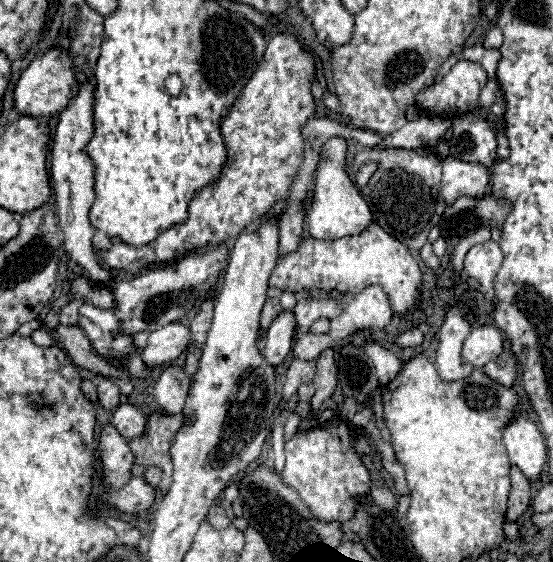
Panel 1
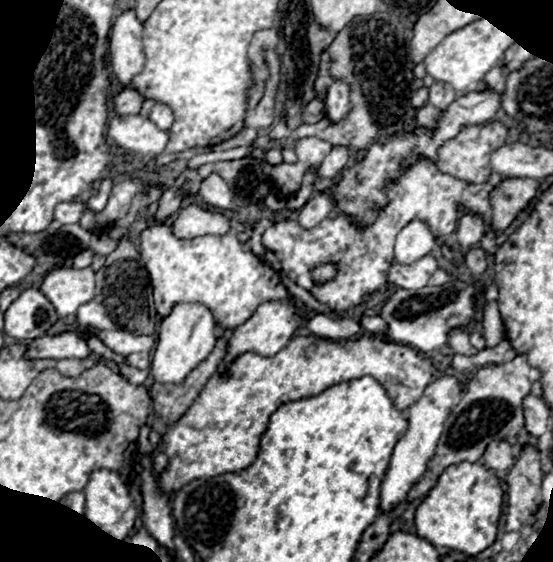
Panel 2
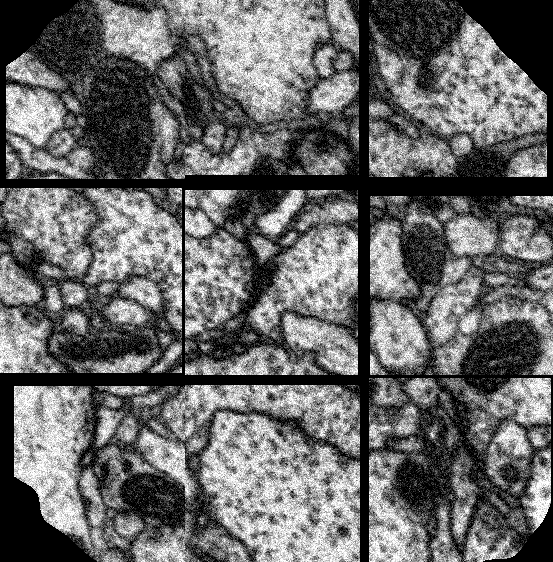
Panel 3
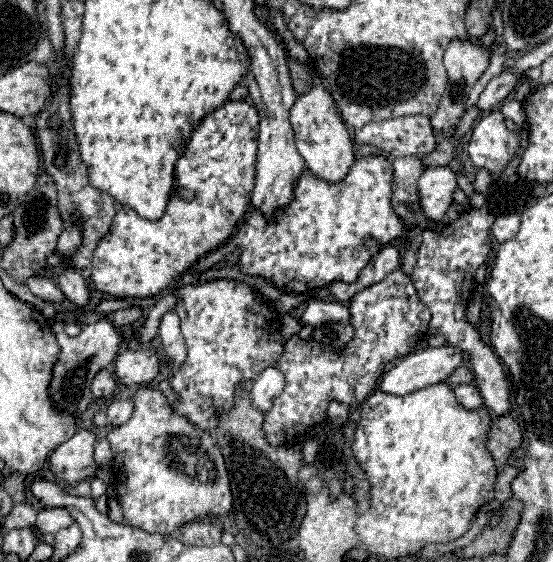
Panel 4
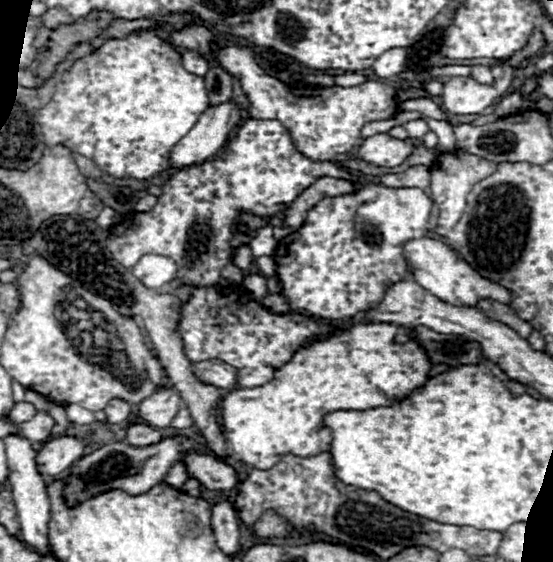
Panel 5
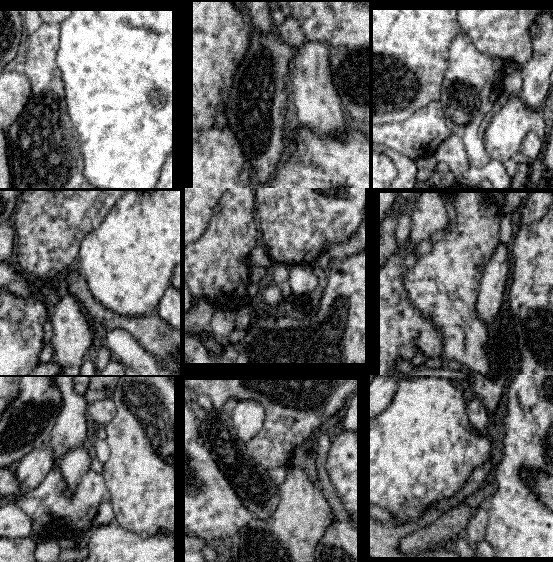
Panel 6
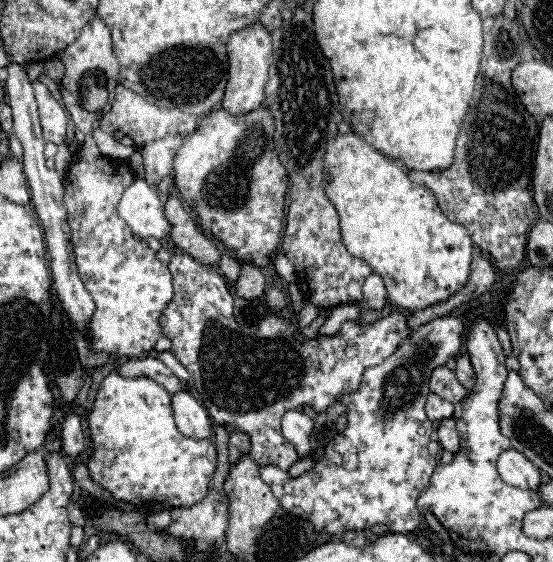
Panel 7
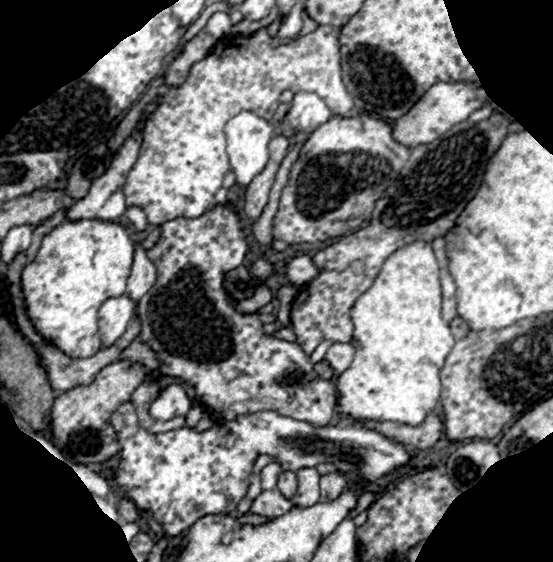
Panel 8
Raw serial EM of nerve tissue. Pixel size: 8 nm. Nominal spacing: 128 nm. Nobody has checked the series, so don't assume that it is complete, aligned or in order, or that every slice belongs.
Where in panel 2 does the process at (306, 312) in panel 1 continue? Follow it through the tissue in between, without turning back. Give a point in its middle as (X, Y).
(364, 254)

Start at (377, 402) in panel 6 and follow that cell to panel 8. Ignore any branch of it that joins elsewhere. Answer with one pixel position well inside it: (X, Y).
(115, 314)

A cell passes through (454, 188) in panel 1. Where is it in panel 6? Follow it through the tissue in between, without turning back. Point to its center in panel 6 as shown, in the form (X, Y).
(428, 213)

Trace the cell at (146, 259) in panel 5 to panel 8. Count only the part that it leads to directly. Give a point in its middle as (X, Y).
(173, 402)

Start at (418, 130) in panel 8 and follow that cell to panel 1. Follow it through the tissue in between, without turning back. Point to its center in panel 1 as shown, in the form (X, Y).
(336, 210)

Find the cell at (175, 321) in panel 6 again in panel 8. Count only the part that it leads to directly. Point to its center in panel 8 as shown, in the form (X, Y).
(339, 356)

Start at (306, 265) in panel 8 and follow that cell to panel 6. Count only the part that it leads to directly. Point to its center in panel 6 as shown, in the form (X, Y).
(259, 256)

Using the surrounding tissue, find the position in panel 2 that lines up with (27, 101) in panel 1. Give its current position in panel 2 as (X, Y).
(415, 554)

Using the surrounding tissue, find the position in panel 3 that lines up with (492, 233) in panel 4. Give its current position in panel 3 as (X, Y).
(458, 152)

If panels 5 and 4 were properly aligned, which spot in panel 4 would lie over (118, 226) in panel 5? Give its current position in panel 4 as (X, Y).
(296, 447)

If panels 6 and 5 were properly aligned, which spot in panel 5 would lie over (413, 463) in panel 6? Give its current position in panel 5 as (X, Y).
(121, 108)

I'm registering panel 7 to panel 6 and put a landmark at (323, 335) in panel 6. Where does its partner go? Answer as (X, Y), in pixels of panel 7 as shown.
(225, 348)

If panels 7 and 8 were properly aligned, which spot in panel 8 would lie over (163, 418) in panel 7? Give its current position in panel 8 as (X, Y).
(99, 281)

